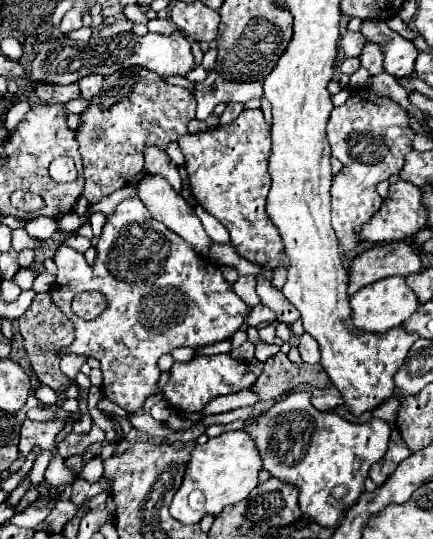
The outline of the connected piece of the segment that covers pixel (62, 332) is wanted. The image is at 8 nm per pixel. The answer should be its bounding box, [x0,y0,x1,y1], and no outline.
[19,293,75,393]

